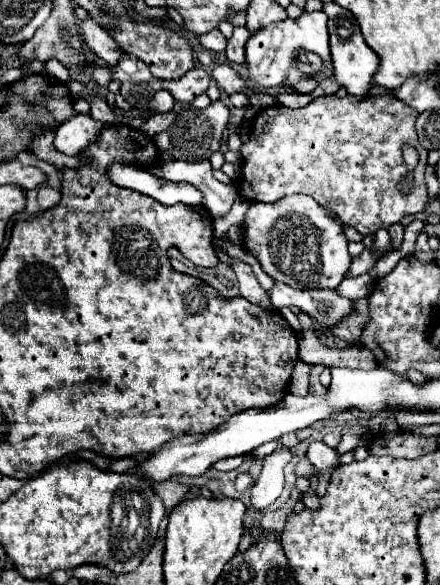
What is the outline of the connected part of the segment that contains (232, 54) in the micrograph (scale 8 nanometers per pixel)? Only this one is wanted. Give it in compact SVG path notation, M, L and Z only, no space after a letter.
M234 27L234 35L232 35L232 39L228 41L228 47L226 47L228 61L232 61L232 63L244 63L246 61L244 49L246 49L248 39L250 39L250 33L248 33L246 27Z

